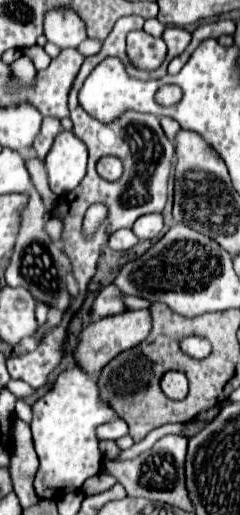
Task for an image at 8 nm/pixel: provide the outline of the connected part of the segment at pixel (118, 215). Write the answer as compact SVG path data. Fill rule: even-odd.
M126 16L120 18L114 26L114 30L110 32L110 36L104 40L102 50L96 56L88 56L72 84L70 90L70 120L74 122L74 134L86 142L88 152L90 152L90 160L88 160L88 172L84 176L84 180L80 182L80 186L76 188L76 196L70 196L68 202L68 214L62 216L64 220L64 232L62 232L62 240L64 240L64 252L68 254L70 262L72 262L72 270L74 270L74 278L80 284L80 304L86 298L88 292L88 284L96 274L96 266L98 266L98 258L102 254L102 246L108 242L108 238L120 230L120 228L132 228L132 224L144 216L144 214L152 214L152 212L162 212L166 206L166 184L172 172L172 158L174 158L174 146L172 142L166 138L160 120L152 114L136 114L136 112L126 112L120 120L112 122L112 124L104 124L98 122L96 118L92 118L88 112L82 110L82 106L76 100L76 94L82 86L82 82L86 80L86 76L92 72L92 68L96 64L100 64L106 56L120 56L124 60L126 72L129 76L135 78L146 78L148 80L148 72L138 72L130 63L130 58L126 54L126 34L130 30L142 28L144 20L140 16ZM106 154L118 156L124 162L124 176L118 182L106 182L96 174L96 162ZM94 202L106 202L110 208L110 214L106 218L106 222L102 222L102 226L98 228L94 240L90 244L84 242L82 238L82 220L84 220L84 212L90 204Z

